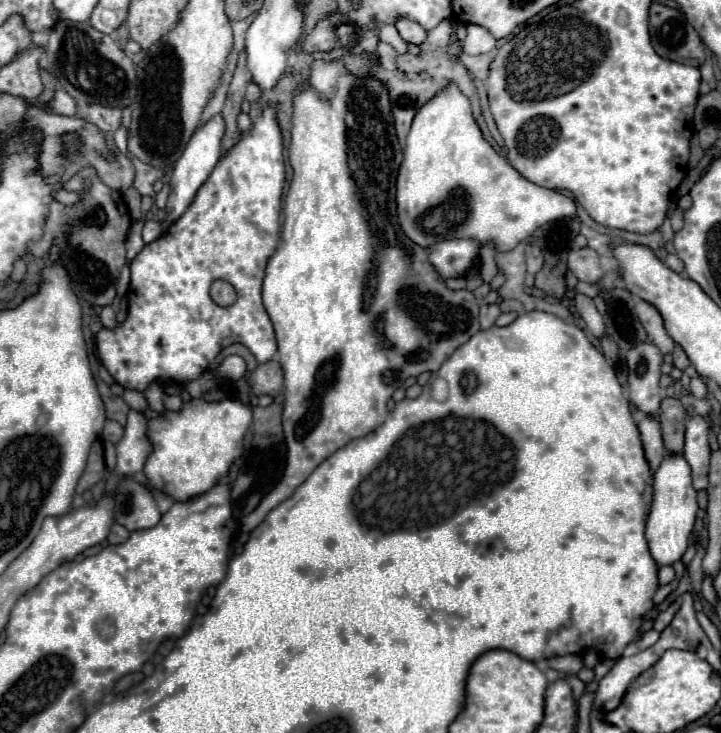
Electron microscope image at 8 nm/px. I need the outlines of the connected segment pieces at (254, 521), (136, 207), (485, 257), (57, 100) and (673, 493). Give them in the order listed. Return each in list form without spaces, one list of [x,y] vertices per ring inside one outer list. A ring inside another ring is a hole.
[[[314,62],[312,64],[312,76],[308,80],[308,88],[296,92],[294,96],[294,114],[292,114],[292,142],[288,148],[290,164],[294,168],[294,178],[290,184],[290,190],[286,194],[286,206],[284,206],[284,226],[282,226],[282,236],[276,252],[270,256],[266,274],[264,274],[264,284],[262,284],[262,300],[264,308],[274,324],[276,340],[278,340],[278,358],[280,366],[284,370],[284,410],[282,410],[282,430],[286,438],[286,468],[282,480],[262,498],[258,508],[250,512],[244,520],[242,526],[250,532],[254,530],[266,514],[280,502],[284,502],[308,476],[310,472],[332,452],[344,448],[350,440],[366,436],[368,432],[376,430],[388,414],[386,402],[388,396],[392,398],[394,386],[404,384],[406,378],[418,376],[422,372],[436,372],[440,364],[452,356],[452,352],[462,346],[464,342],[470,340],[472,334],[480,332],[480,322],[478,322],[478,300],[472,292],[468,290],[448,290],[446,282],[436,274],[436,270],[428,264],[428,252],[408,240],[408,236],[402,232],[398,220],[396,220],[396,202],[394,202],[394,192],[396,192],[396,176],[398,168],[402,162],[402,150],[396,140],[394,132],[394,120],[390,112],[390,100],[388,92],[384,92],[382,84],[372,80],[372,78],[354,78],[344,72],[344,66],[340,62]]]
[[[130,188],[128,192],[124,192],[124,200],[128,204],[130,216],[132,220],[142,220],[142,210],[140,210],[140,194],[136,188]]]
[[[488,242],[488,244],[482,246],[482,254],[480,254],[480,276],[482,276],[484,282],[490,282],[494,278],[494,274],[498,272],[494,254],[496,254],[496,248],[494,248],[492,242]]]
[[[56,90],[52,100],[46,102],[46,106],[50,106],[50,110],[54,114],[62,114],[62,116],[74,116],[76,114],[76,102],[64,90]]]
[[[666,452],[662,464],[654,472],[654,500],[646,522],[646,540],[658,566],[674,564],[676,560],[682,558],[682,554],[688,548],[696,512],[698,512],[698,504],[696,504],[696,490],[692,488],[690,464],[682,454]]]

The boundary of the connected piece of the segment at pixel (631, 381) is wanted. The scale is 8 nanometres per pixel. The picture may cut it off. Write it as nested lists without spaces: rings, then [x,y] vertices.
[[[644,340],[628,350],[626,360],[630,400],[638,406],[638,410],[654,414],[662,400],[658,386],[662,374],[662,352],[656,348],[652,340]]]

